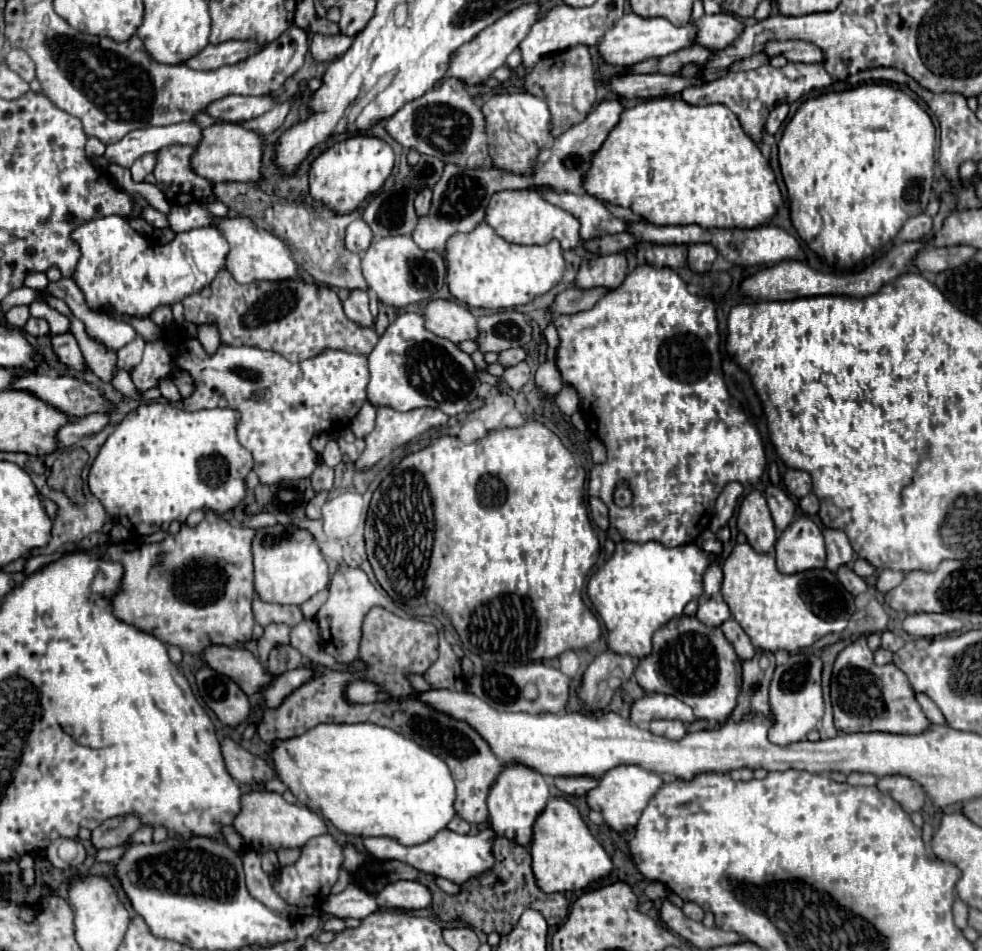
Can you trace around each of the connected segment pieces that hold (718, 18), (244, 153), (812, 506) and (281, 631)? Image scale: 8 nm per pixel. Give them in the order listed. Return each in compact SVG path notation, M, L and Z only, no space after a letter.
M726 12L714 16L702 16L694 24L698 26L698 44L710 50L720 50L730 46L746 28L736 16Z
M222 122L202 130L202 140L192 154L192 170L210 182L258 182L260 180L260 156L262 138L256 132L242 128L240 124Z
M808 494L806 498L802 498L802 500L800 500L800 508L802 508L802 512L804 512L804 514L808 514L808 516L818 514L818 508L820 508L818 498L816 498L814 494Z
M268 624L264 628L264 636L258 640L258 654L260 660L266 662L268 654L274 646L282 646L290 642L290 628L286 624Z

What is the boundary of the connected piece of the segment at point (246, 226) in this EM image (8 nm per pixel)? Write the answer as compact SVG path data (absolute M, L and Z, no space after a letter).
M214 216L212 226L222 232L222 236L230 244L230 252L226 256L226 268L240 284L250 284L258 280L286 280L286 278L298 278L298 264L292 260L288 246L270 234L264 228L258 228L250 218L218 218Z

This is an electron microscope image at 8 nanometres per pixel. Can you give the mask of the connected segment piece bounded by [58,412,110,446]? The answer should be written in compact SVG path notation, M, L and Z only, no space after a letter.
M94 412L94 414L88 414L84 418L78 418L70 424L66 424L64 428L58 430L60 446L74 446L82 438L98 434L108 424L108 420L110 420L110 416L106 412Z

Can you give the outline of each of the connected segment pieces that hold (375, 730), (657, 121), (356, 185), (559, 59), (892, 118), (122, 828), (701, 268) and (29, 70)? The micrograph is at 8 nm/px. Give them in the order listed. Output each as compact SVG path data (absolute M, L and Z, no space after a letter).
M318 724L302 736L274 740L270 760L276 778L282 780L296 800L328 818L336 828L354 836L390 836L404 846L430 840L436 832L456 816L454 812L454 780L442 758L418 746L402 734L376 724Z
M670 96L670 98L652 98L638 102L634 108L624 110L618 126L610 132L610 138L602 144L602 150L594 154L594 162L590 166L590 174L586 174L586 190L596 196L598 200L606 200L610 204L618 204L624 208L630 208L634 214L642 216L650 224L668 226L668 224L698 224L702 228L758 228L772 220L776 210L782 206L782 194L776 184L776 176L772 172L770 162L762 156L758 144L742 130L738 118L722 104L708 104L708 106L692 106L684 102L682 98Z
M352 136L344 142L324 150L310 166L310 194L316 202L328 206L334 214L354 212L370 194L374 194L390 176L394 168L392 148L372 136Z
M574 46L570 50L542 58L526 76L524 90L546 100L550 106L550 114L554 122L554 136L560 136L572 124L582 122L582 118L586 118L586 114L592 110L594 100L596 100L594 70L596 66L592 62L588 46Z
M862 84L842 92L826 92L802 102L796 114L792 116L792 120L786 124L782 140L778 142L780 170L790 198L790 218L800 238L808 244L810 250L822 256L834 270L850 270L856 264L864 262L866 258L874 256L882 246L886 246L898 234L898 230L910 216L922 214L926 210L934 182L934 146L936 146L936 128L930 116L926 114L924 108L920 108L920 104L910 94L906 94L894 84Z
M116 816L110 818L106 822L102 822L102 826L98 826L96 830L92 830L92 844L100 850L100 848L114 848L120 844L126 844L128 838L132 836L132 832L136 832L140 828L140 822L136 816Z
M690 244L688 246L688 266L694 272L708 272L718 252L710 244Z
M18 48L10 50L8 56L6 56L6 66L26 82L32 82L36 78L34 62L30 60L30 56L24 50L18 50Z

